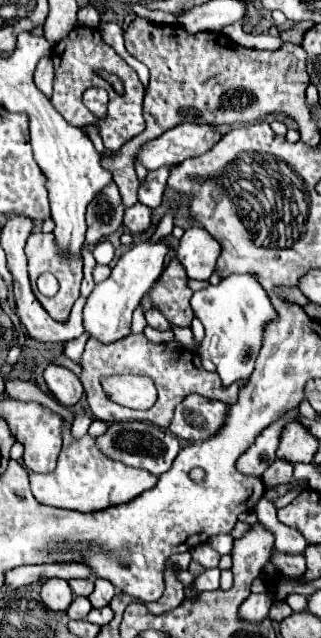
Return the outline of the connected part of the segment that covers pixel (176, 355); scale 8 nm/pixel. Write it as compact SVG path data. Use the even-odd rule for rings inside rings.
M144 333L138 335L130 335L124 337L116 343L100 343L98 339L88 339L86 343L86 351L80 359L80 367L82 367L82 375L80 381L86 389L86 397L88 397L88 405L94 413L96 419L102 419L106 423L114 423L114 421L150 421L162 429L166 429L172 421L174 415L174 407L190 393L198 393L202 397L208 399L216 399L222 401L226 405L234 405L238 401L238 385L232 387L222 387L220 385L220 377L218 373L210 373L202 367L200 355L194 351L188 351L186 347L178 347L178 349L166 349L160 343L150 343ZM104 375L148 375L150 379L154 379L156 387L158 387L158 401L154 403L152 409L148 411L134 411L128 407L120 407L116 403L112 403L100 385L100 377Z

